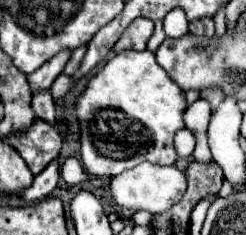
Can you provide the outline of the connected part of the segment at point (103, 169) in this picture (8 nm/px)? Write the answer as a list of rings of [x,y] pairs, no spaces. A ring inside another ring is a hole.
[[[122,51],[112,61],[108,61],[90,81],[76,103],[76,113],[80,119],[80,143],[82,143],[82,165],[86,173],[96,177],[116,177],[138,163],[174,165],[178,159],[174,149],[174,133],[184,129],[182,115],[186,111],[186,95],[170,79],[170,75],[156,63],[152,51]]]

